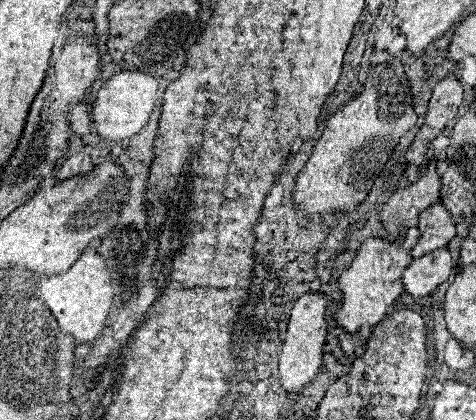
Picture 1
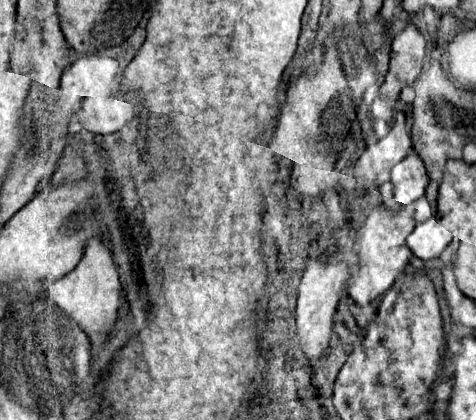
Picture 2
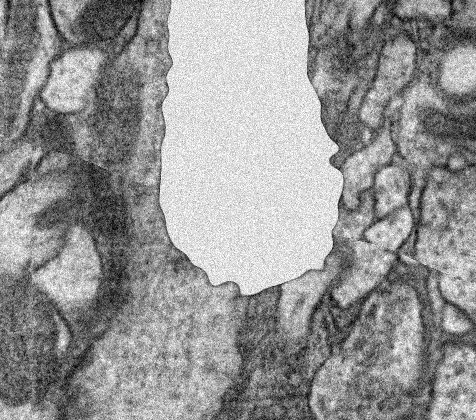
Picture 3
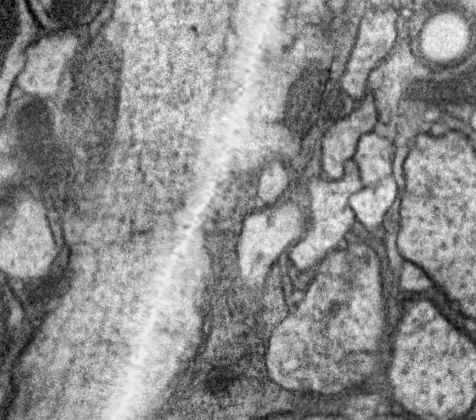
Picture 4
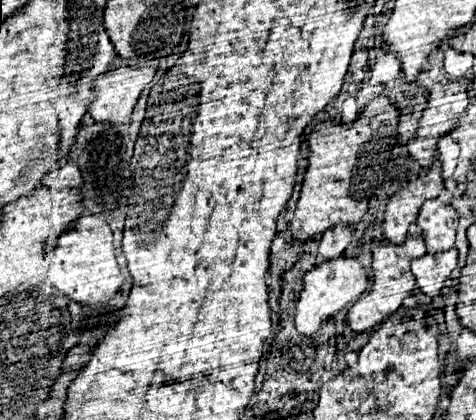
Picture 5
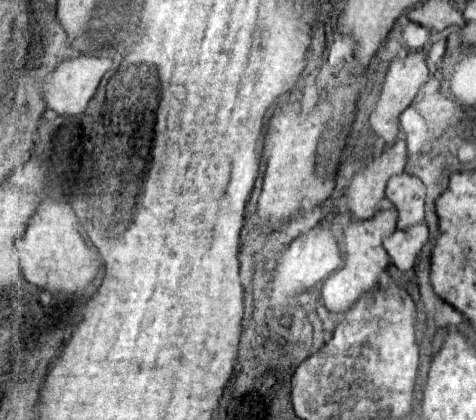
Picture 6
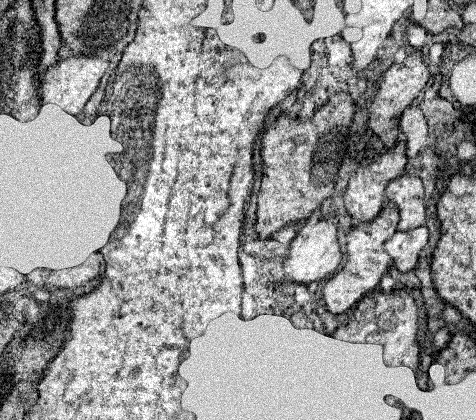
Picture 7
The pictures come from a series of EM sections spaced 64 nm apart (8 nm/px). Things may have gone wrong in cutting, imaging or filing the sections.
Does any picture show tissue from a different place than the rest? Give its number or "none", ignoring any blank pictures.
none

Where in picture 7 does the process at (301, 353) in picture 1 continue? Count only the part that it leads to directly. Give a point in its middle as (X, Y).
(315, 254)

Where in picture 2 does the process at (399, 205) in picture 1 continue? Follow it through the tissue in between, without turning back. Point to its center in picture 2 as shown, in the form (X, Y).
(374, 168)

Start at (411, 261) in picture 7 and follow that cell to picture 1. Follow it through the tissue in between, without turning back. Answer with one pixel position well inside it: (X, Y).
(422, 277)

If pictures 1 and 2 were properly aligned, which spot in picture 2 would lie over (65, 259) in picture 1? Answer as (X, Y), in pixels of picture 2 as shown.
(69, 258)

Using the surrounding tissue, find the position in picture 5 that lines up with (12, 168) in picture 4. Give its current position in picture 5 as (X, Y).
(81, 194)

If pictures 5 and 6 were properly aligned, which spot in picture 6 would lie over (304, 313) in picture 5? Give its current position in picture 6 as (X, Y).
(277, 293)

